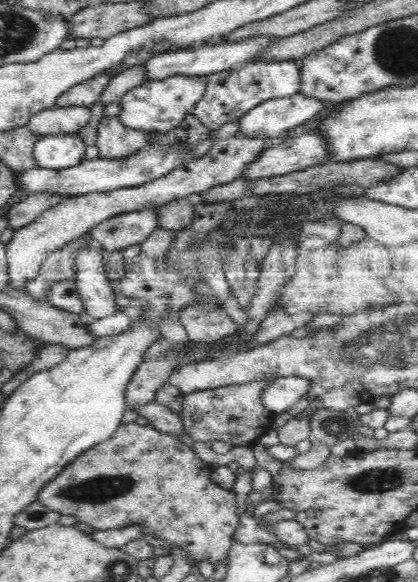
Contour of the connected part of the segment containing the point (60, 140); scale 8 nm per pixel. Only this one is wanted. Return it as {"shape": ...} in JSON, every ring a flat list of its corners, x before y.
{"shape":[[77,133,45,135,34,145,34,156,39,167,65,169,85,161,85,144]]}

